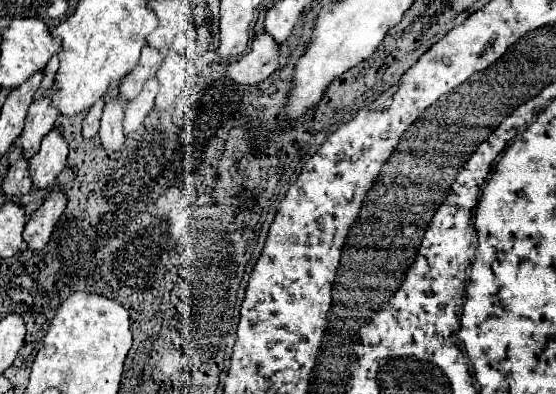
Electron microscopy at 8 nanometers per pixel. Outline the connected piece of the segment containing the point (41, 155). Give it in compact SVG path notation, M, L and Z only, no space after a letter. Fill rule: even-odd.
M55 128L43 138L39 152L29 160L33 184L37 188L51 188L59 172L65 168L65 160L67 160L67 142L61 130Z

